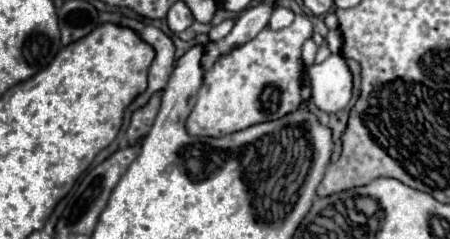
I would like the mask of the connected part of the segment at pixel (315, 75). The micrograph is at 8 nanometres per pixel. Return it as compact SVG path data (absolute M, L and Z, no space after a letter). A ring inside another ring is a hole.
M330 55L320 65L308 67L312 85L312 101L324 113L338 113L344 109L352 95L352 73L342 55Z

